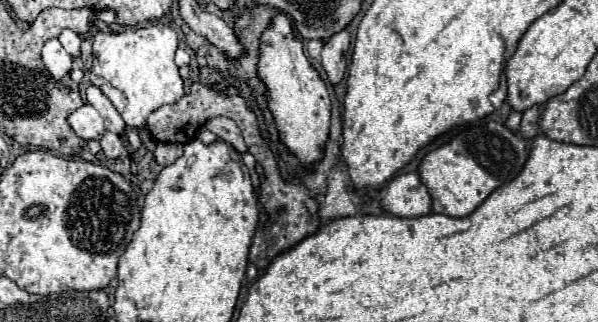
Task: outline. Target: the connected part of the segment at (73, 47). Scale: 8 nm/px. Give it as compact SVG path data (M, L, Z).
M65 29L65 31L59 35L59 41L61 41L61 45L65 47L65 51L67 51L69 55L77 57L77 55L81 53L81 49L79 49L79 45L81 45L81 37L79 37L77 33L73 33L71 29Z

